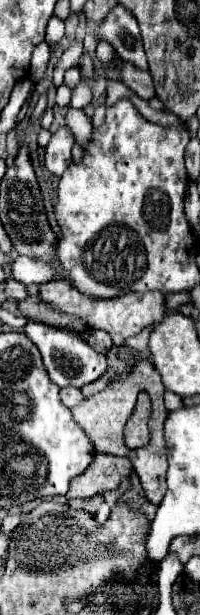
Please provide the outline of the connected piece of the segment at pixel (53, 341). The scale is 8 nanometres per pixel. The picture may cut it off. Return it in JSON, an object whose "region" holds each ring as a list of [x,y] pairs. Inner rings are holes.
{"region":[[[28,322],[24,326],[24,334],[36,344],[36,348],[42,354],[44,360],[44,368],[50,376],[50,380],[54,384],[58,384],[60,388],[82,388],[88,382],[94,382],[96,378],[100,378],[106,372],[106,356],[98,354],[96,350],[92,350],[84,340],[76,338],[70,330],[62,330],[62,328],[52,328],[46,324],[36,324],[36,322]]]}

